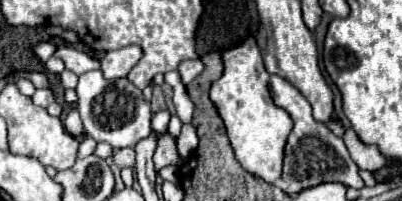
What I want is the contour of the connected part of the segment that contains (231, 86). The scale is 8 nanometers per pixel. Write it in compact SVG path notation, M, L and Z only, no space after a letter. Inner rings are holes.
M253 37L233 49L227 49L223 53L223 63L225 71L221 79L217 79L211 87L211 101L215 103L227 127L227 137L243 169L263 179L265 183L275 185L281 179L285 141L293 129L293 121L289 113L273 105L273 99L267 89L269 73L263 67L263 57Z

